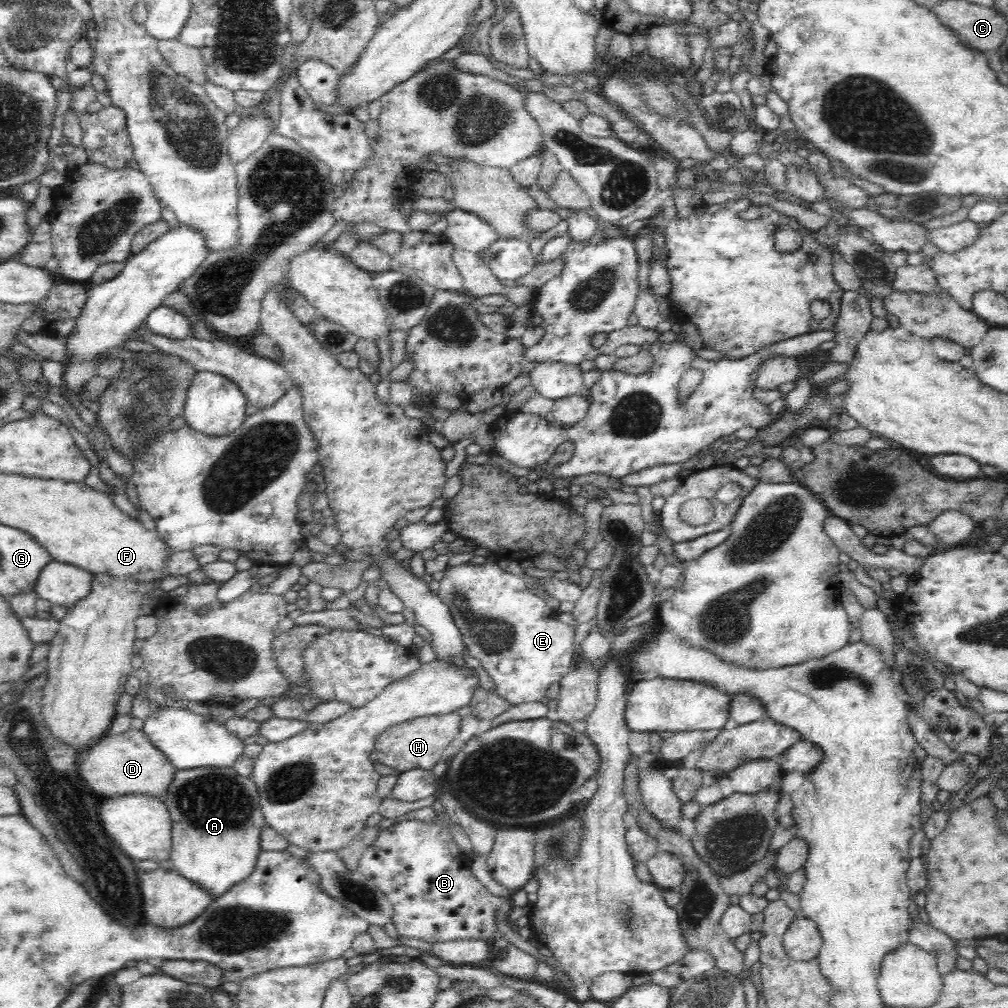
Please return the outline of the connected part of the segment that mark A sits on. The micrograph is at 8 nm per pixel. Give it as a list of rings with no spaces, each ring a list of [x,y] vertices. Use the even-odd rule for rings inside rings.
[[[233,768],[178,771],[168,788],[166,804],[172,816],[169,860],[180,876],[200,886],[214,900],[252,875],[262,852],[261,832],[267,822],[251,778],[239,776]],[[198,778],[204,780],[202,790],[196,788]]]

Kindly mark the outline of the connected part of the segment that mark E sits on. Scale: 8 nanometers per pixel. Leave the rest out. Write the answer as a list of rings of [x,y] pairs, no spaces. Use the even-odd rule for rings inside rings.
[[[488,557],[483,565],[470,562],[448,565],[439,581],[437,594],[448,605],[468,652],[482,663],[492,677],[498,696],[513,705],[538,702],[552,683],[560,682],[570,672],[577,656],[572,647],[575,626],[558,621],[556,612],[546,604],[543,596],[533,593],[520,575],[504,571],[495,559]]]

